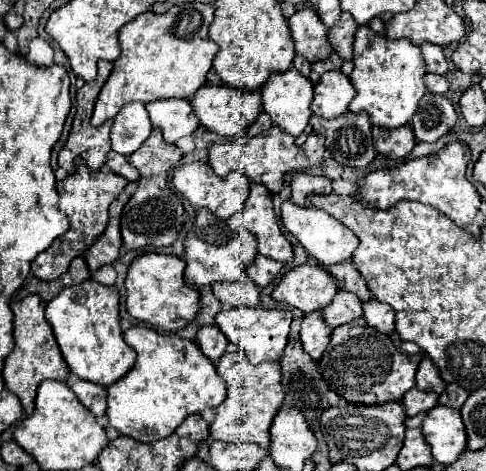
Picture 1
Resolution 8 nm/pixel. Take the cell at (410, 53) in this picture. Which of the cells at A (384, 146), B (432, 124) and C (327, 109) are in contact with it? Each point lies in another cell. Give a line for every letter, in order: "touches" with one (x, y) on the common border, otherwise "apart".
A: touches (391, 128)
B: touches (417, 107)
C: touches (353, 88)

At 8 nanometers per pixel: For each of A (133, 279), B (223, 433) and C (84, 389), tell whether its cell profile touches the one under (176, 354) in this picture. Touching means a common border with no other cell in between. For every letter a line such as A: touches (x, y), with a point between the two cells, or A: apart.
A: touches (161, 330)
B: touches (225, 385)
C: touches (125, 373)

